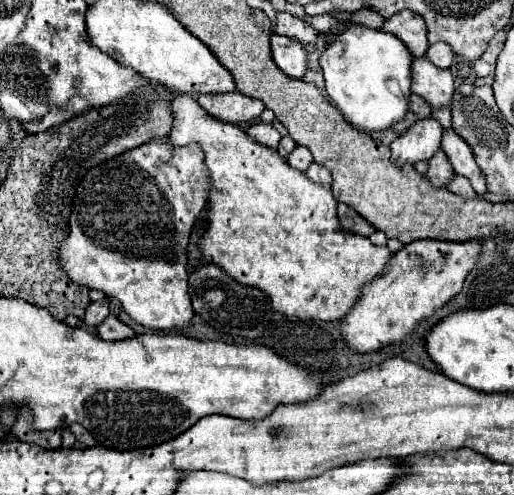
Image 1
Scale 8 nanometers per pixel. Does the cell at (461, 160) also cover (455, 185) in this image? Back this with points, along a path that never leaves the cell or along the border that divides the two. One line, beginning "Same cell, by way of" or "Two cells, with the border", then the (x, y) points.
Two cells, with the border (457, 175), (464, 176), (464, 178), (470, 181), (478, 197)

